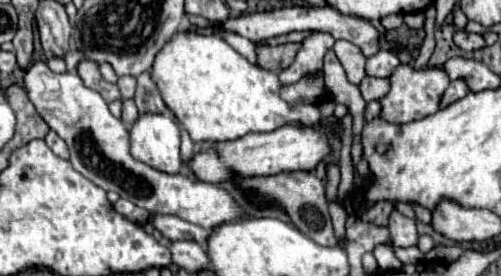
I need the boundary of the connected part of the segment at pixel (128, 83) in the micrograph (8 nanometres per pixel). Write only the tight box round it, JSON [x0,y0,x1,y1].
[117,76,135,100]

